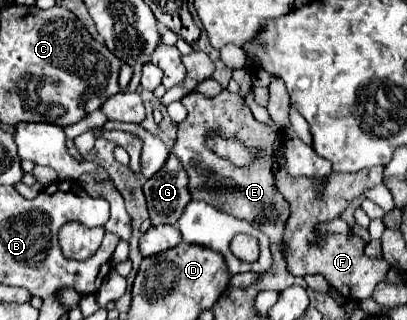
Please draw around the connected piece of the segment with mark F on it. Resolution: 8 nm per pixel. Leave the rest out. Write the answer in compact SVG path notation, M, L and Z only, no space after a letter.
M383 165L377 169L361 169L357 173L331 173L325 177L325 189L317 193L313 189L313 179L307 177L291 177L281 167L277 173L277 189L289 201L291 215L285 225L283 235L283 259L287 261L287 271L291 275L323 275L329 285L349 301L363 301L373 295L373 289L379 281L385 279L391 265L381 259L371 259L365 255L365 241L357 235L325 235L321 239L315 237L315 225L321 221L331 221L341 215L341 211L365 189L371 189L383 181Z

